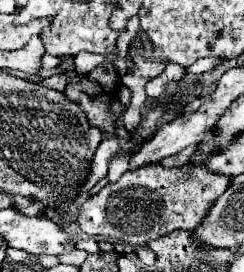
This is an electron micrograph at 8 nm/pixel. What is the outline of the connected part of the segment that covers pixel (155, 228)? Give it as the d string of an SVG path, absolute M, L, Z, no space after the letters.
M151 164L125 172L117 182L107 184L99 194L85 200L73 222L77 222L85 234L105 236L113 244L143 246L173 230L197 228L207 216L209 204L227 190L227 184L227 176L213 174L205 168L163 168Z

